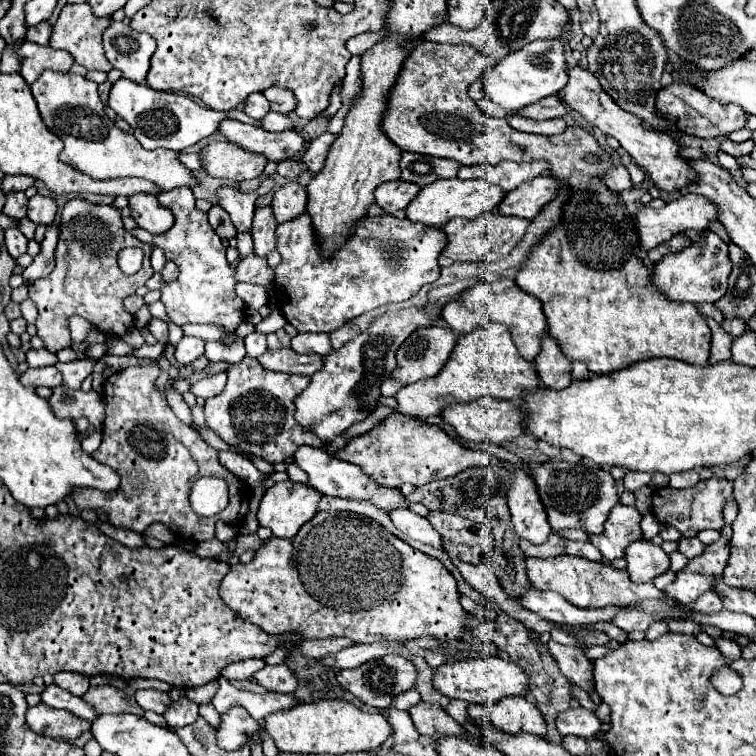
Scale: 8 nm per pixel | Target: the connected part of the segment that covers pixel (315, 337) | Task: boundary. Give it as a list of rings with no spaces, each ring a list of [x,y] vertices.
[[[296,334],[292,338],[292,350],[296,350],[298,354],[306,354],[306,352],[314,352],[320,356],[326,356],[332,352],[330,346],[330,338],[328,334]]]

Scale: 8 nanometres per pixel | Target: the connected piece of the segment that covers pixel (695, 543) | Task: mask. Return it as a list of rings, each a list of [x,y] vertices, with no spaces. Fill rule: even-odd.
[[[680,538],[678,540],[678,550],[686,556],[686,558],[696,558],[706,546],[698,540],[698,538]]]

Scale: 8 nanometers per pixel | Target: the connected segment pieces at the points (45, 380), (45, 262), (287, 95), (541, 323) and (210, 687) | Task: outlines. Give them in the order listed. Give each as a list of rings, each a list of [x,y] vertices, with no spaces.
[[[44,366],[44,368],[28,368],[22,376],[20,382],[24,386],[62,386],[62,374],[54,366]]]
[[[50,224],[48,230],[46,230],[46,238],[40,244],[42,252],[34,258],[34,262],[22,274],[26,284],[30,284],[34,280],[40,280],[54,270],[54,248],[56,248],[56,242],[58,242],[58,234],[60,234],[60,226]]]
[[[268,88],[268,90],[264,90],[264,96],[268,98],[274,112],[290,114],[296,108],[296,98],[286,88]]]
[[[502,278],[494,284],[478,282],[478,284],[470,286],[466,290],[466,294],[462,296],[462,300],[454,300],[444,306],[442,318],[448,322],[448,326],[452,326],[460,334],[472,332],[476,326],[480,326],[488,320],[506,324],[512,332],[512,340],[516,342],[520,354],[528,362],[532,362],[540,354],[542,334],[546,332],[546,316],[542,312],[542,304],[532,294],[526,294],[524,290],[520,290],[512,278]]]
[[[212,680],[210,684],[204,684],[204,686],[200,686],[200,688],[186,690],[186,696],[188,696],[192,702],[196,702],[196,704],[206,704],[206,702],[210,702],[210,700],[214,698],[216,690],[218,690],[218,682]]]

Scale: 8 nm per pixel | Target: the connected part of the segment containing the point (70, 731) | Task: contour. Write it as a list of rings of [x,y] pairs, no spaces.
[[[44,702],[28,708],[26,720],[36,734],[44,734],[48,738],[62,736],[62,738],[74,740],[82,732],[90,730],[90,726],[92,726],[88,720],[74,716],[68,710],[58,710],[58,708],[46,706]]]

